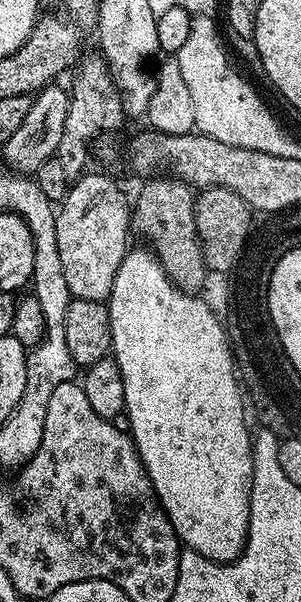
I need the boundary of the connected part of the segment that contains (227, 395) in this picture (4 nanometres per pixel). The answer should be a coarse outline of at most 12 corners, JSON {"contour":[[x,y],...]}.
{"contour":[[129,248],[126,429],[181,546],[236,560],[252,433],[203,296]]}

